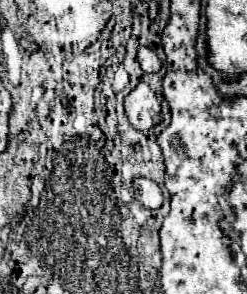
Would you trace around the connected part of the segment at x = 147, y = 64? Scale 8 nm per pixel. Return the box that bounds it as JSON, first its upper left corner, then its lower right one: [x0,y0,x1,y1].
[136,46,160,72]

